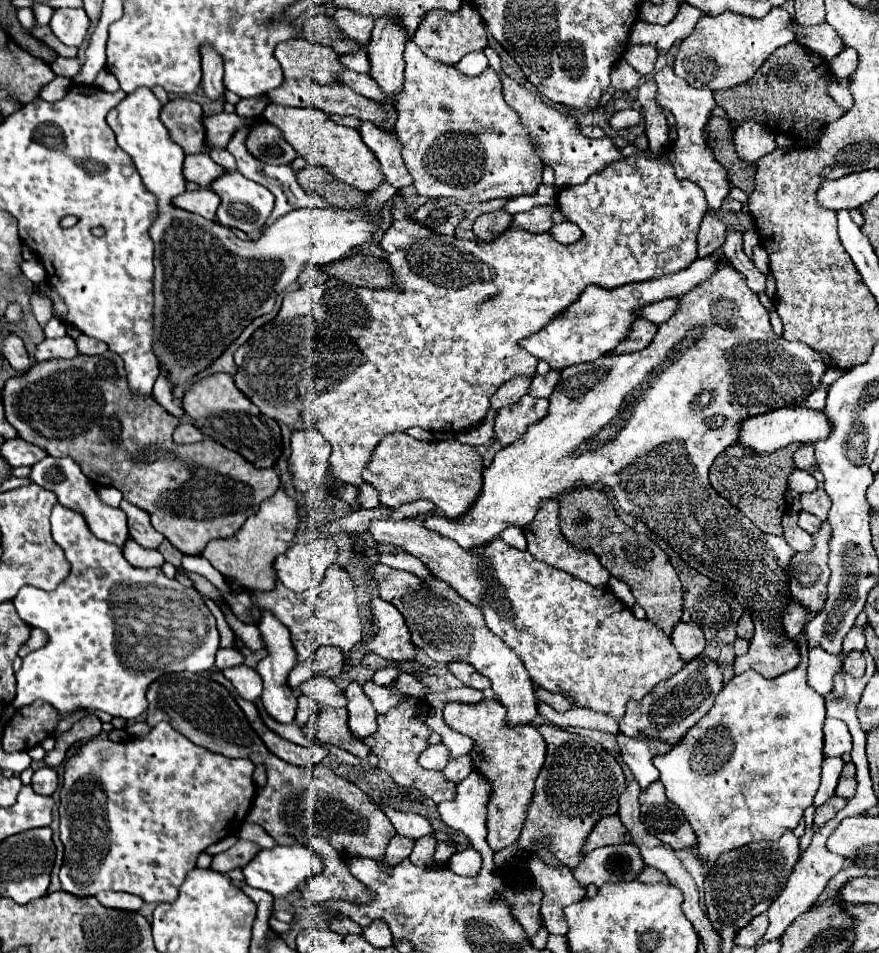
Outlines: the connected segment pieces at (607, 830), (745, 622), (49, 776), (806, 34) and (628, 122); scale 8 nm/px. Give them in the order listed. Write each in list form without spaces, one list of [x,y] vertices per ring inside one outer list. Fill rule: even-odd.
[[[608,815],[596,823],[596,827],[588,835],[582,851],[590,853],[596,847],[622,845],[622,843],[632,843],[632,837],[628,835],[628,831],[624,831],[624,825],[620,823],[620,819],[616,815]]]
[[[744,613],[742,619],[738,621],[738,637],[750,641],[752,635],[754,635],[754,623],[752,623],[752,617],[750,617],[748,613]]]
[[[42,767],[34,773],[30,785],[38,795],[52,795],[58,787],[58,775],[52,767]]]
[[[792,21],[790,27],[792,27],[796,39],[802,35],[804,37],[802,43],[824,59],[832,59],[844,49],[844,47],[840,47],[840,39],[836,39],[836,31],[832,31],[832,27],[828,27],[828,23],[822,23],[820,27],[802,27],[796,21]]]
[[[624,109],[624,111],[618,111],[612,115],[610,119],[610,127],[620,131],[620,129],[628,129],[628,127],[634,127],[640,123],[640,113],[634,111],[634,109]]]

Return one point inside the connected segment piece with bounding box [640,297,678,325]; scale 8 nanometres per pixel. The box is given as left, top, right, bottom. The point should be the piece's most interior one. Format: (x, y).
(659, 312)

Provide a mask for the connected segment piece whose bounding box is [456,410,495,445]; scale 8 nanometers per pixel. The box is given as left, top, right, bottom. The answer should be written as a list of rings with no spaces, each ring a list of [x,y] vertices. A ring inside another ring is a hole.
[[[489,410],[482,423],[478,423],[476,427],[472,427],[468,431],[458,433],[456,439],[466,445],[484,445],[484,443],[492,441],[494,439],[494,417],[494,413]]]

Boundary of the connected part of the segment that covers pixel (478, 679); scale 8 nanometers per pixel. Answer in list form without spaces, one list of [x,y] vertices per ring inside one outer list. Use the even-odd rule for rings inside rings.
[[[448,663],[448,669],[452,671],[452,675],[456,679],[460,679],[466,687],[472,687],[472,689],[488,689],[490,687],[490,679],[480,675],[472,665],[468,663]]]

